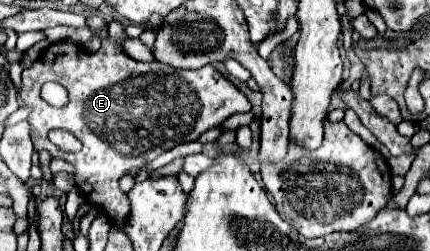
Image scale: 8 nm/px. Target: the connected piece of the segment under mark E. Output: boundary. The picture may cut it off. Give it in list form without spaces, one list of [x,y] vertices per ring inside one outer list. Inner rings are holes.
[[[120,21],[110,23],[110,33],[106,39],[102,39],[102,47],[98,53],[88,53],[80,45],[72,41],[64,43],[52,43],[48,53],[34,63],[30,69],[22,71],[22,101],[26,105],[32,105],[32,115],[28,117],[30,123],[30,135],[34,141],[34,147],[38,151],[46,149],[52,157],[64,159],[74,167],[74,181],[76,187],[88,197],[90,203],[104,207],[108,219],[116,223],[118,227],[124,225],[130,201],[126,193],[118,191],[120,177],[134,167],[142,167],[154,157],[158,157],[162,151],[172,149],[174,145],[196,141],[204,131],[220,125],[224,119],[228,119],[234,113],[250,111],[248,99],[226,79],[222,77],[212,65],[204,65],[200,69],[174,69],[164,63],[142,63],[126,55],[122,49],[122,41],[126,41],[128,35],[124,31],[124,25]],[[56,81],[68,91],[68,103],[64,107],[52,107],[40,97],[40,89],[44,83]],[[52,129],[66,129],[74,133],[82,141],[82,151],[78,153],[62,153],[58,147],[54,147],[48,139],[48,131]]]

